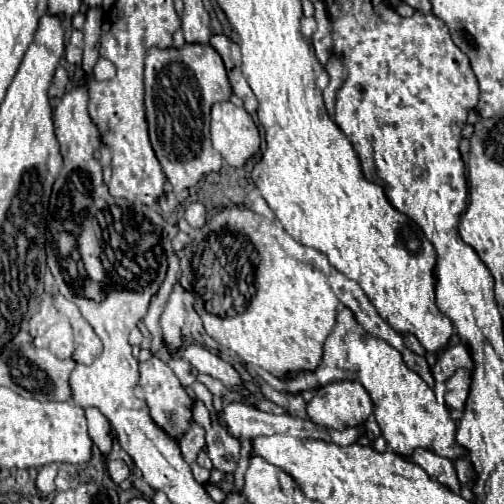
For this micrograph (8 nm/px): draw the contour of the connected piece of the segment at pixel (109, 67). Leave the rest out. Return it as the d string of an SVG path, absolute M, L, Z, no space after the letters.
M100 58L96 62L96 66L94 66L94 78L96 80L108 80L108 78L114 78L114 74L116 74L116 68L114 68L114 64L110 60Z

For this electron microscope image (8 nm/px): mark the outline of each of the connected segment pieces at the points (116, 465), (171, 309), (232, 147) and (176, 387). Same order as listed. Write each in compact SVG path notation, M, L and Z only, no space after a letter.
M110 460L110 464L108 464L108 474L110 474L110 478L112 478L116 484L120 484L122 480L126 480L126 478L130 476L130 468L128 468L128 464L126 464L124 460Z
M170 300L160 316L160 326L162 326L162 336L168 352L174 356L182 348L182 324L184 324L184 314L182 314L182 304L176 300Z
M228 100L212 106L210 136L212 146L230 166L244 166L260 148L260 134L252 116Z
M152 356L148 362L142 362L140 364L140 386L146 392L146 402L150 406L150 414L158 426L162 426L174 438L178 438L180 434L184 434L190 428L190 424L192 424L192 400L188 398L180 380L176 378L176 374L170 370L168 364L158 360L156 356Z

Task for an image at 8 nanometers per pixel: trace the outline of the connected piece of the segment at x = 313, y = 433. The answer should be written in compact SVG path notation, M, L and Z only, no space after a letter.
M228 402L224 406L224 416L226 416L226 422L228 422L228 430L236 438L246 438L246 440L252 440L256 436L270 436L270 434L284 432L284 434L290 434L294 438L316 438L316 440L338 444L338 446L348 446L348 444L358 442L358 438L364 434L364 426L354 426L354 428L346 428L342 432L334 432L334 430L318 426L318 424L314 424L310 420L300 420L300 418L294 418L294 416L288 416L288 414L276 416L276 414L260 412L260 410L256 410L254 406L250 406L246 402Z

